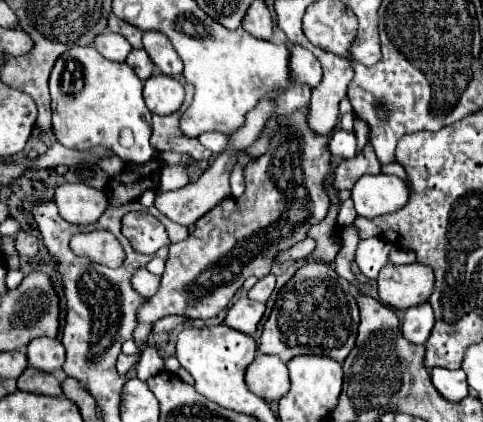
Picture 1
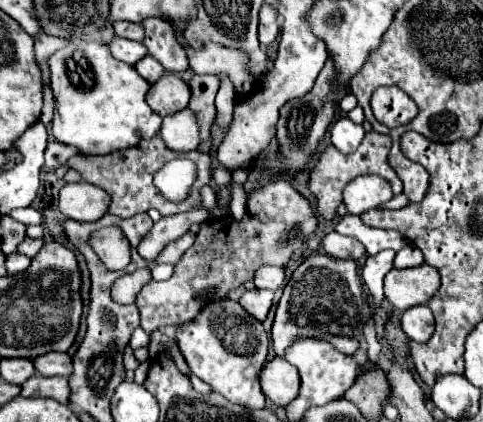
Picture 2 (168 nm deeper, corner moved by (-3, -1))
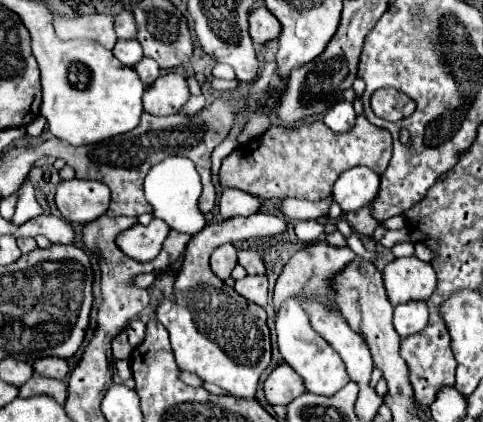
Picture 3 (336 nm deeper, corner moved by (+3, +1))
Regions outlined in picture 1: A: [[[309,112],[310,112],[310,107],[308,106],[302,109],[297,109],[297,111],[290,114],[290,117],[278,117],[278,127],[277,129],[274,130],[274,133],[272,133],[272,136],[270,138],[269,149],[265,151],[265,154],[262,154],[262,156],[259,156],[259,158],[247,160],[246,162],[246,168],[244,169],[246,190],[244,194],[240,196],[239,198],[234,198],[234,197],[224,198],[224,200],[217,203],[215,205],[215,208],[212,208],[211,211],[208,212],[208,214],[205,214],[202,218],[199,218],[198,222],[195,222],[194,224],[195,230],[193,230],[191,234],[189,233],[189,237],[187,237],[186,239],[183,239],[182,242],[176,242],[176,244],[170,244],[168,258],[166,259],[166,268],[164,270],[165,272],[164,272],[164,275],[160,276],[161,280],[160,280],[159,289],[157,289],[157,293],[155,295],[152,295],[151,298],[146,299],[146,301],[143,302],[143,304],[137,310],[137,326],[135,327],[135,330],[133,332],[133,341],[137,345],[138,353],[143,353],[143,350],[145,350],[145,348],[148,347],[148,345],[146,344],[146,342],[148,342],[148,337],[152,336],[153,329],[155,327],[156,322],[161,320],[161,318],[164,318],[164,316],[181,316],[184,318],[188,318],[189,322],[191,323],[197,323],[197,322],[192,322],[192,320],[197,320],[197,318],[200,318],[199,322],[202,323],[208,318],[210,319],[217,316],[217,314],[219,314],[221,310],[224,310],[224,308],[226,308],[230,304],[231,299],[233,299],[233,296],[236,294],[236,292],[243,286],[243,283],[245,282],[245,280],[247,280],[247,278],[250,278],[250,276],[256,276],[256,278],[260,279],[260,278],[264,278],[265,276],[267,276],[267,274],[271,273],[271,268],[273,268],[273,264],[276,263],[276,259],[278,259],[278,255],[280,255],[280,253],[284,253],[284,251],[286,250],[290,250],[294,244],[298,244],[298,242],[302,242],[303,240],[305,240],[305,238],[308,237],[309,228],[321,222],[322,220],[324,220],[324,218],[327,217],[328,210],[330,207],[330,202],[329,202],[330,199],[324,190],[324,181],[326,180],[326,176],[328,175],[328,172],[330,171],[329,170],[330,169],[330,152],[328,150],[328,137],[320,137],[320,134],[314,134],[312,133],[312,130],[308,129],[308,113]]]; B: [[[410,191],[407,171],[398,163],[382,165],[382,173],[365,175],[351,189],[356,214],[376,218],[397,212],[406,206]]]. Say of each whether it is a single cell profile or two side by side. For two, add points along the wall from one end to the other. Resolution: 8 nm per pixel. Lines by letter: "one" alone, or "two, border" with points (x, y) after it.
A: one
B: two, border (382, 173), (398, 177), (409, 191)

